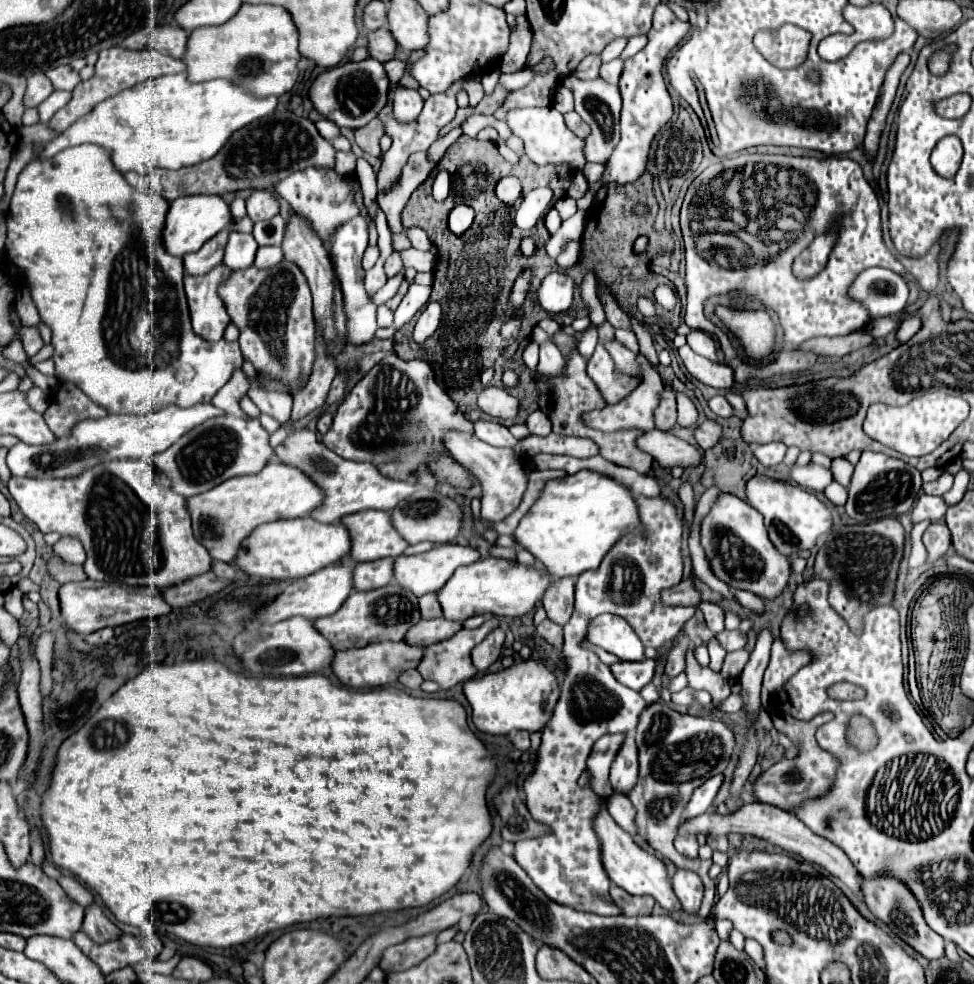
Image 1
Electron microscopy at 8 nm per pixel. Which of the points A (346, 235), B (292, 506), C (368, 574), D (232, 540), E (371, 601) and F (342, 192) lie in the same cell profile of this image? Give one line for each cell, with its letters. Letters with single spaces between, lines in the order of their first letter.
A
B D
C
E
F

